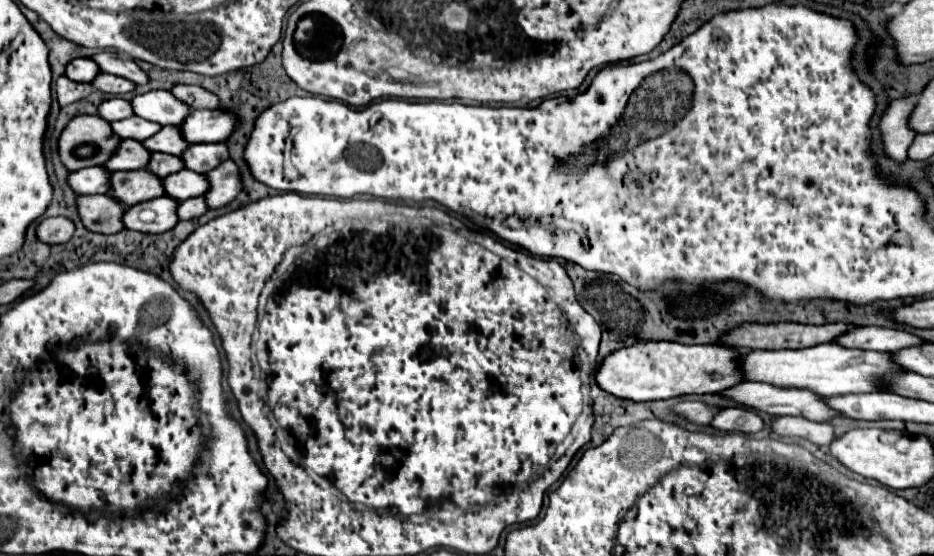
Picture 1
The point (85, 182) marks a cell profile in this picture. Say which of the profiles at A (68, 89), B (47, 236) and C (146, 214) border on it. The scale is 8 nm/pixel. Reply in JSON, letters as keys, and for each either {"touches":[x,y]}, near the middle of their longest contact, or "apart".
{"A":"apart","B":"apart","C":"apart"}

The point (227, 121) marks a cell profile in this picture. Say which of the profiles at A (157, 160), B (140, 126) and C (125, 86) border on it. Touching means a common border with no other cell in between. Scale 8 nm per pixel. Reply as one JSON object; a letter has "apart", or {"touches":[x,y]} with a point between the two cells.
{"A":"apart","B":"apart","C":"apart"}

